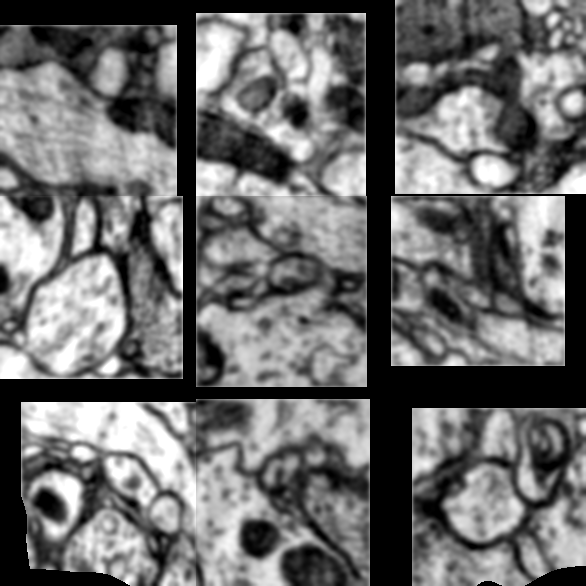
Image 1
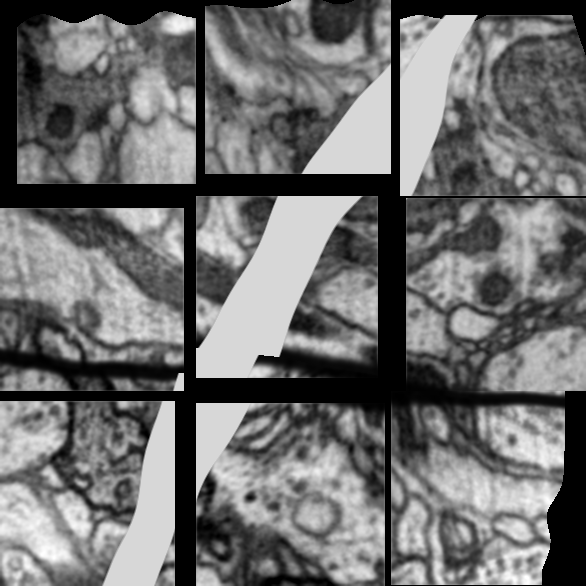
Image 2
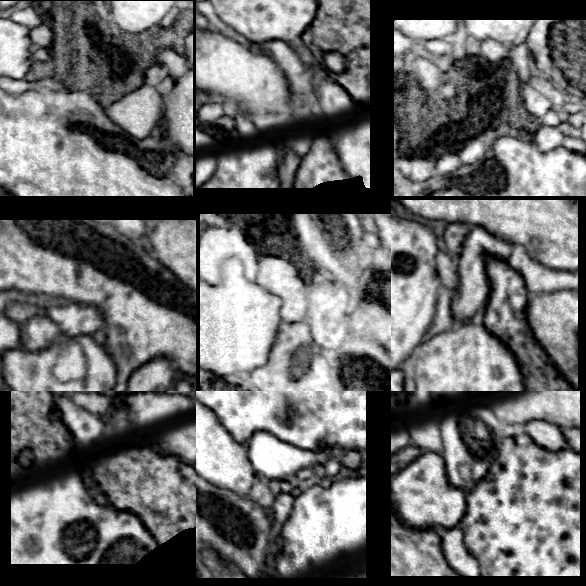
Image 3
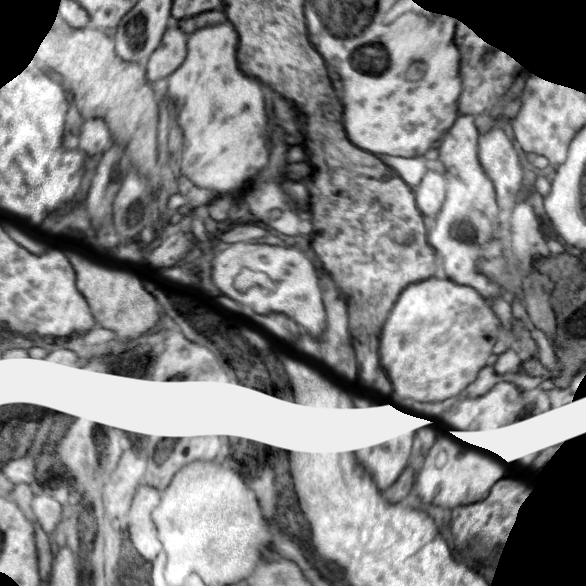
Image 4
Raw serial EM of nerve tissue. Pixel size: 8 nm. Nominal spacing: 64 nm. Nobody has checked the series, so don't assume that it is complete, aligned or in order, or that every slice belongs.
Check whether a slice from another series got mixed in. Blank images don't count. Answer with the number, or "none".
none

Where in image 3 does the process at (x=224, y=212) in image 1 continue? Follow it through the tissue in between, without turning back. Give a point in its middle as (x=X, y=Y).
(x=77, y=320)

